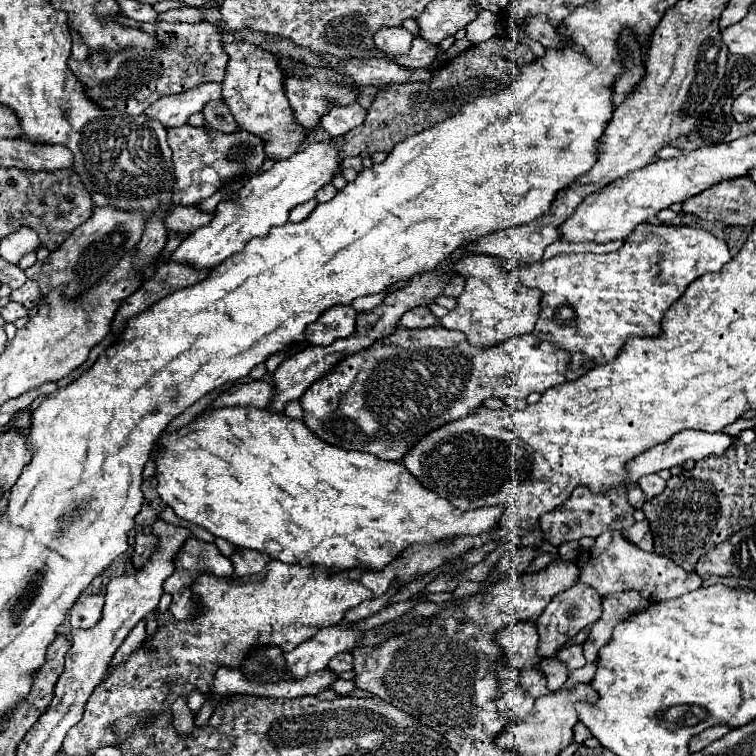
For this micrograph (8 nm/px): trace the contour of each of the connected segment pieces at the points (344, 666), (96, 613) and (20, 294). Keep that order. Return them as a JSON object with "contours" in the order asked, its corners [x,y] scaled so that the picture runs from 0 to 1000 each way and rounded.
{"contours":[[[[447,865],[444,870],[437,873],[437,884],[442,889],[458,889],[458,886],[466,886],[466,865]]],[[[108,786],[93,804],[95,831],[122,831],[135,817],[138,786]]],[[[34,370],[29,381],[16,384],[16,389],[13,389],[13,397],[26,399],[37,410],[45,410],[50,405],[50,394],[53,394],[53,381],[45,370]]]]}

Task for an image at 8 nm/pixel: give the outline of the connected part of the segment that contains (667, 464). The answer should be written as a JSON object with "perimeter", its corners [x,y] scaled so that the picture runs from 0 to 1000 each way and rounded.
{"perimeter":[[[902,569],[899,574],[889,577],[884,585],[870,587],[860,595],[854,595],[852,601],[847,601],[844,606],[839,606],[833,611],[833,627],[828,640],[839,640],[844,638],[847,630],[852,627],[865,627],[876,619],[889,619],[889,616],[899,616],[907,608],[929,608],[934,603],[944,603],[944,601],[958,601],[958,595],[963,595],[963,590],[968,590],[971,585],[976,585],[976,577],[966,577],[960,571],[931,571],[931,569]]]}

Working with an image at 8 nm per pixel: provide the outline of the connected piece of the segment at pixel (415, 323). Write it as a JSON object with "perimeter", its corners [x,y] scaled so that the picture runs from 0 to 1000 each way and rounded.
{"perimeter":[[[553,405],[553,410],[540,410],[540,415],[534,415],[534,421],[529,423],[529,429],[534,434],[566,434],[566,431],[577,431],[577,421],[569,413],[566,405]]]}

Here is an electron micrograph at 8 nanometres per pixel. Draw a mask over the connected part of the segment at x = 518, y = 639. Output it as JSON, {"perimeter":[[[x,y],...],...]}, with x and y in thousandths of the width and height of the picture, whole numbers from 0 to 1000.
{"perimeter":[[[690,823],[675,825],[656,836],[656,852],[664,857],[672,881],[690,886],[706,884],[714,876],[709,865],[709,823]]]}

